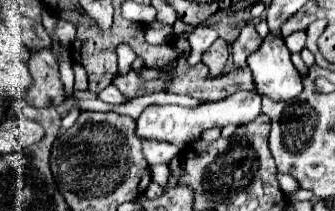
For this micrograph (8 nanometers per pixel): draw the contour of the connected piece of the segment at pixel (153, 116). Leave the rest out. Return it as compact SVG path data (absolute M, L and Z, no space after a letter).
M235 92L233 96L227 96L225 100L219 102L207 102L195 108L185 108L179 104L171 106L147 106L141 116L137 118L137 128L135 134L141 140L159 140L159 142L169 142L183 150L191 142L201 140L201 134L209 128L223 128L229 124L249 124L261 114L261 96L257 92Z

